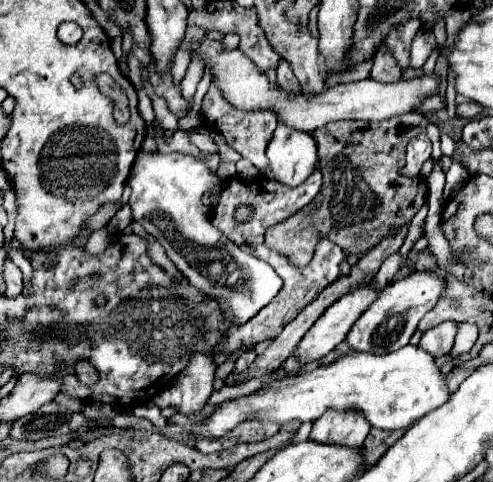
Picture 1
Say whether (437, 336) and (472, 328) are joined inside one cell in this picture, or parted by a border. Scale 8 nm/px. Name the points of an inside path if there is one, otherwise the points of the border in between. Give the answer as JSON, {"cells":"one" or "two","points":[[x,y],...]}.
{"cells":"two","points":[[437,358],[447,355],[452,350],[452,347],[455,343],[455,336],[458,332],[459,324]]}

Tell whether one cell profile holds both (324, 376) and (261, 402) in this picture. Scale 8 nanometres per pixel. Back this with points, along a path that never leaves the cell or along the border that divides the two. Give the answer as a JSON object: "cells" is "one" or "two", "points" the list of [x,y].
{"cells":"one","points":[[312,397]]}

